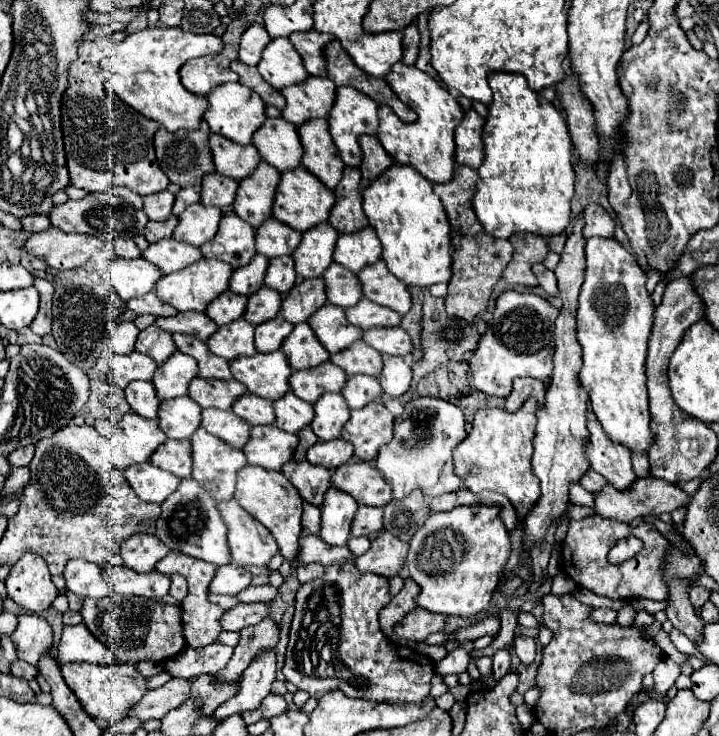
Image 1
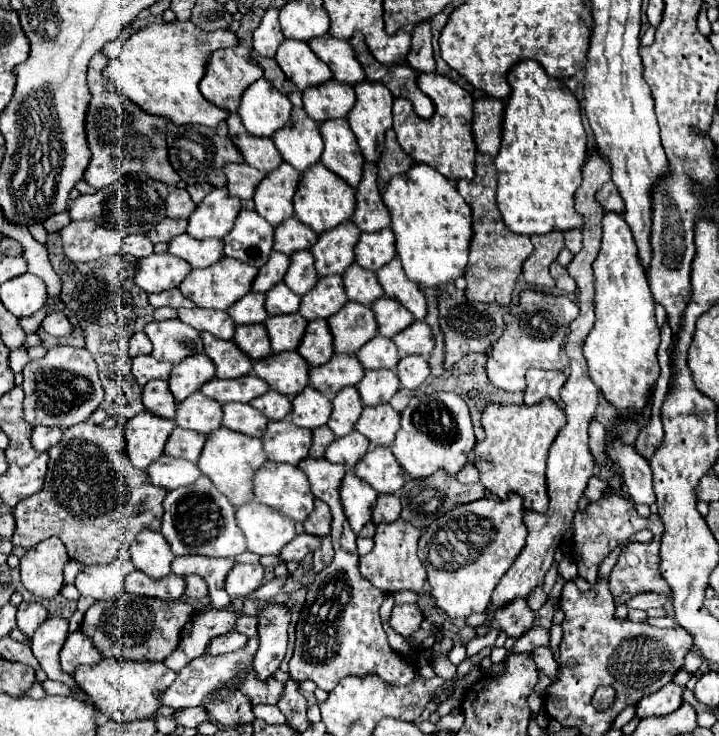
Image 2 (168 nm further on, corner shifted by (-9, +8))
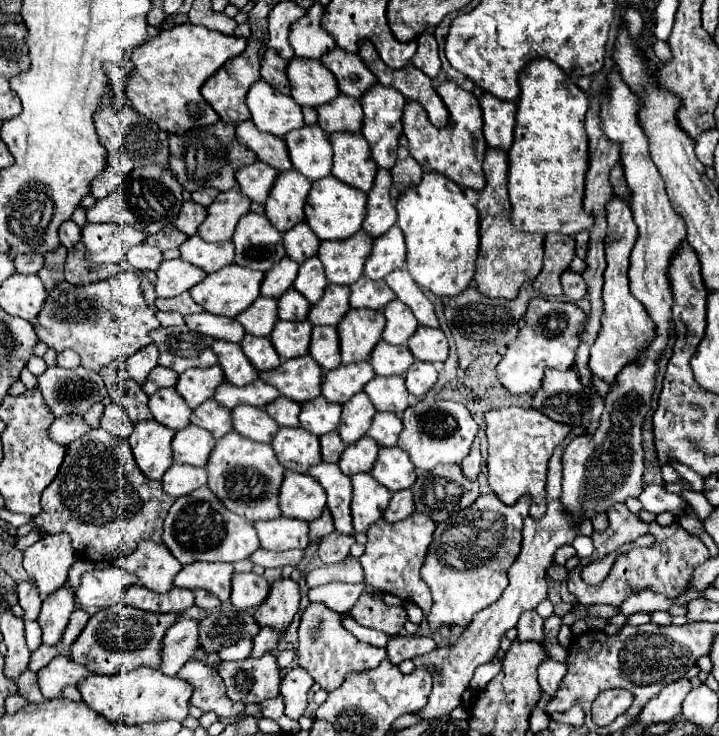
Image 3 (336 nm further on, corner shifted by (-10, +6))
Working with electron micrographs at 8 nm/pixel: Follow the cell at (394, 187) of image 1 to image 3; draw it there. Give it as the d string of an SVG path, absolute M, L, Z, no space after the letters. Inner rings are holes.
M426 172L416 190L408 190L396 202L398 226L408 248L408 272L420 288L436 296L458 296L476 274L480 246L478 210L466 200L464 190L438 172Z

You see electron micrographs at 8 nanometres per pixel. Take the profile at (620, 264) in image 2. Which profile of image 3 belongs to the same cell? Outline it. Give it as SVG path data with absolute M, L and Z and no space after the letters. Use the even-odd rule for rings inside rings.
M612 198L606 206L606 220L608 220L608 232L606 232L606 272L604 272L604 288L602 288L602 328L598 332L598 338L590 352L590 370L604 382L612 382L616 374L620 372L620 366L624 362L632 362L636 358L636 350L652 338L652 322L648 322L648 314L644 314L644 306L630 294L628 288L628 266L630 266L630 252L634 248L634 242L638 238L636 224L632 220L630 204L622 198Z

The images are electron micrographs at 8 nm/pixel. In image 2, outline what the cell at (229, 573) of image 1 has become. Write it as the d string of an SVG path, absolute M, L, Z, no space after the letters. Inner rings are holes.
M235 564L225 580L225 590L231 596L249 596L263 580L263 566Z

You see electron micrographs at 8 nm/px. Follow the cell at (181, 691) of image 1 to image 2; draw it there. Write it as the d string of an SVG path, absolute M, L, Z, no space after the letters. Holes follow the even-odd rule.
M251 638L251 640L247 642L247 646L245 646L243 650L239 650L239 652L235 652L235 654L223 654L223 656L209 656L209 654L207 654L207 656L201 656L201 658L191 660L191 662L177 674L175 682L173 682L165 692L159 694L161 706L171 706L171 708L179 710L179 708L203 704L203 698L207 696L207 692L211 692L211 688L215 688L219 682L229 680L231 676L235 676L239 664L243 664L243 666L247 666L247 668L251 666L251 656L253 656L253 652L255 652L257 646L259 646L259 644L257 644L257 638Z

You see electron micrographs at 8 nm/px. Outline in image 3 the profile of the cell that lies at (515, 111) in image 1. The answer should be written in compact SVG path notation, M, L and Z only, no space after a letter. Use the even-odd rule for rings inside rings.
M532 60L520 72L520 98L514 128L514 144L510 148L508 194L512 204L512 222L524 232L560 232L574 236L594 226L594 216L582 208L584 176L588 172L588 136L584 130L584 116L588 110L588 96L564 76L564 72L550 60Z

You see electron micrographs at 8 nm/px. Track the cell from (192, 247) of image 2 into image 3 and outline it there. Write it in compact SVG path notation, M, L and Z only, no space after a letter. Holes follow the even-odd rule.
M194 234L180 246L180 252L182 252L182 260L202 268L206 274L212 274L234 262L232 240L224 244L222 242L210 244L210 242L204 242L198 234Z

